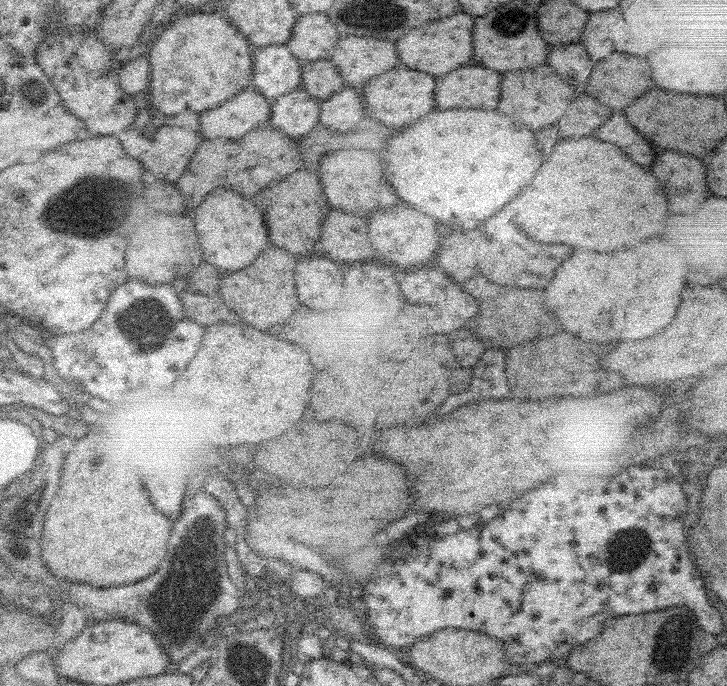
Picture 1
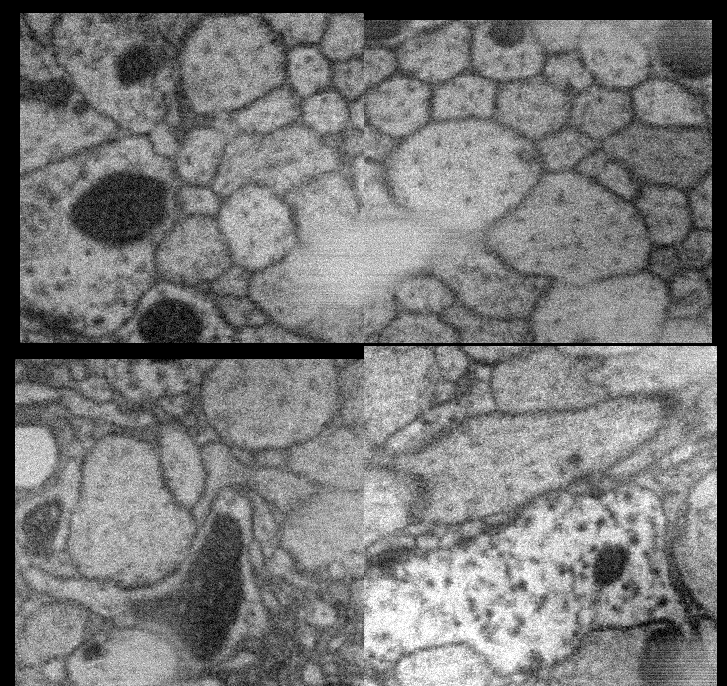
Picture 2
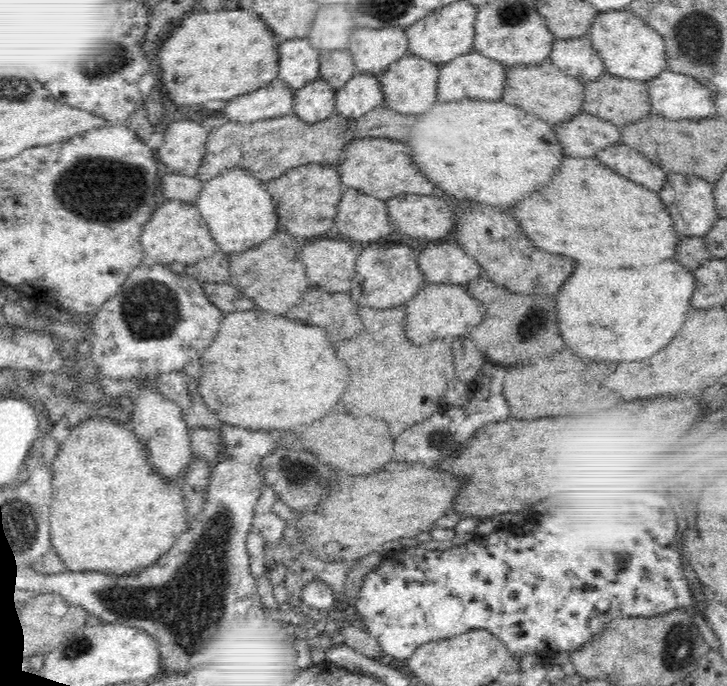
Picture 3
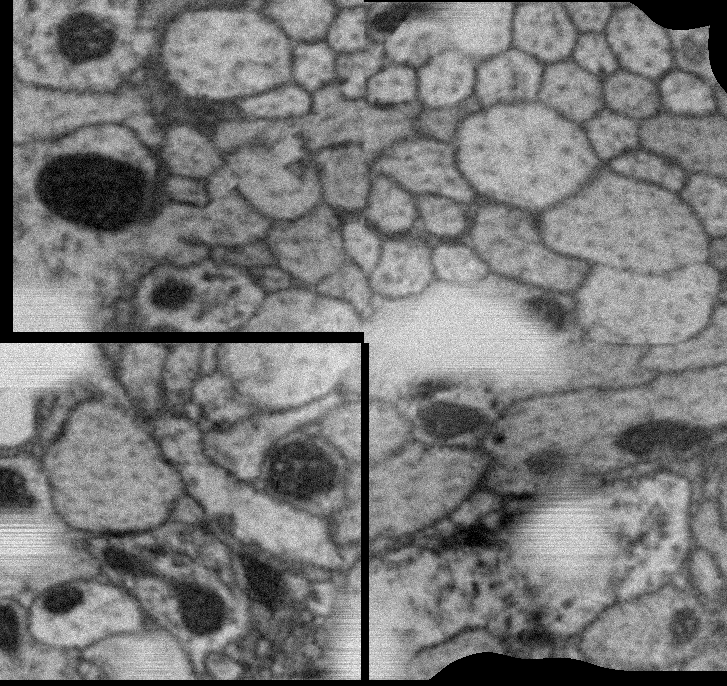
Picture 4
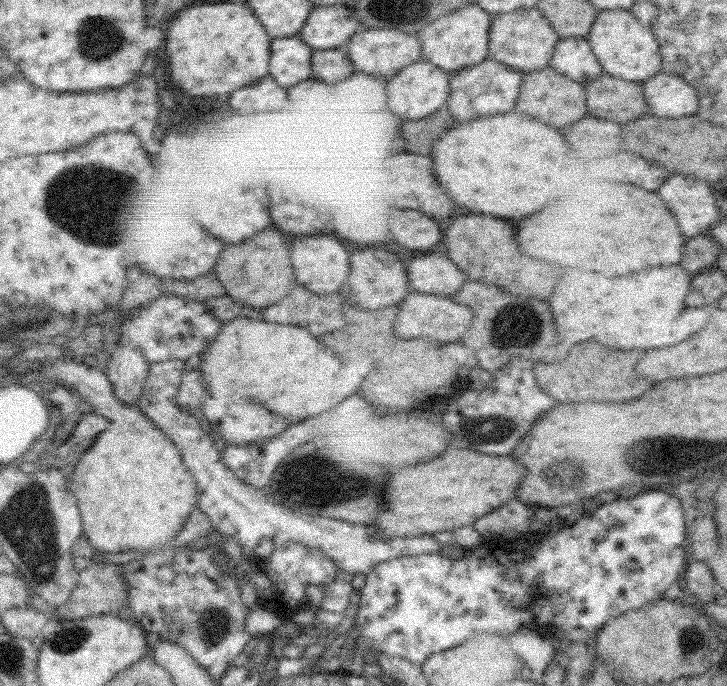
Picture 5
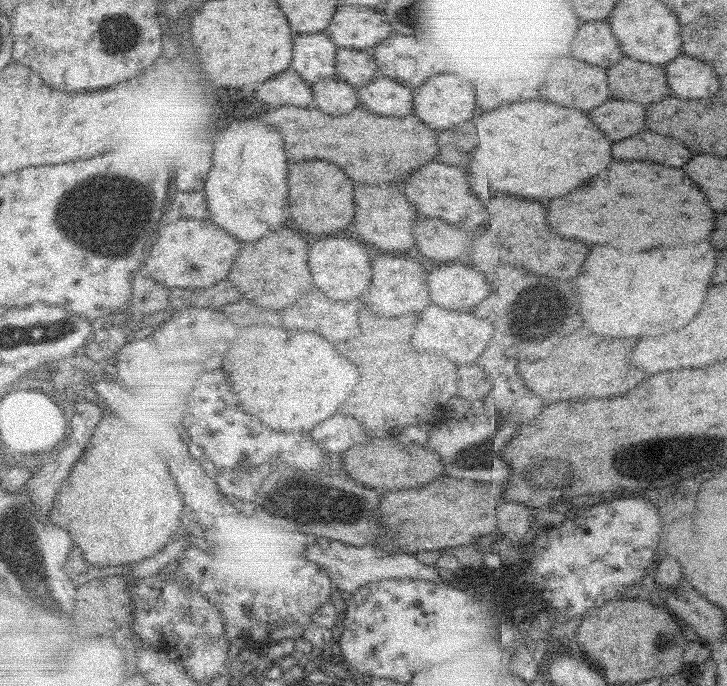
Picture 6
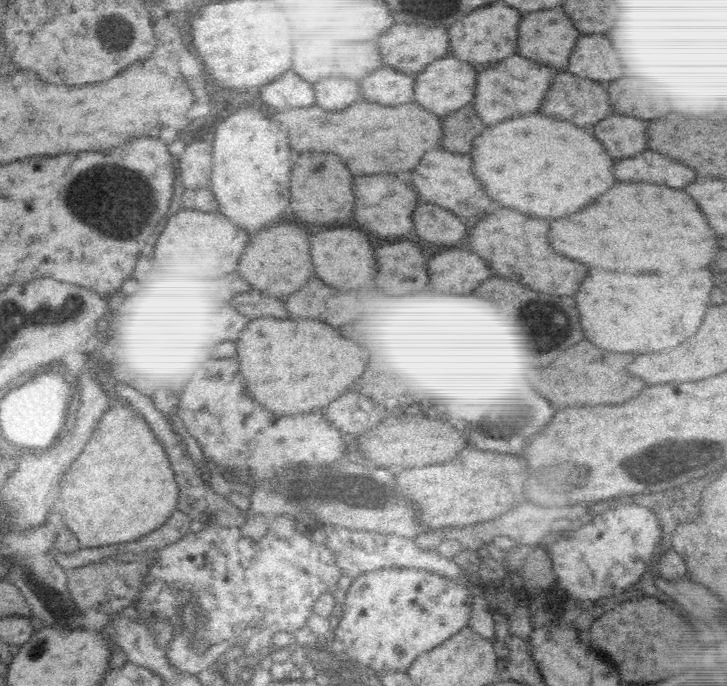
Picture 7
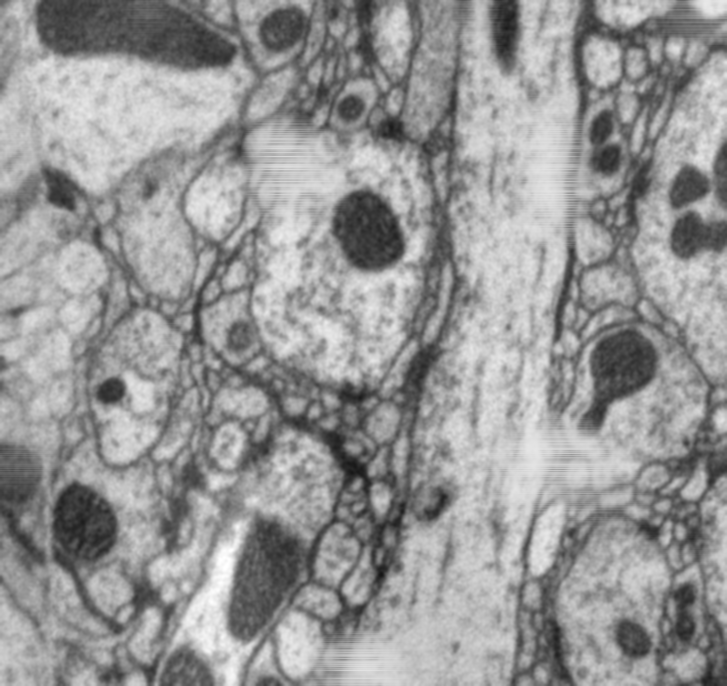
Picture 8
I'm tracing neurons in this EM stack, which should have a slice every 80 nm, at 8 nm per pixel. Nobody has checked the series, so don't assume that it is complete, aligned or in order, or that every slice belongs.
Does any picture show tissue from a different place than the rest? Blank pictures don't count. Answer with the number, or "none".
8

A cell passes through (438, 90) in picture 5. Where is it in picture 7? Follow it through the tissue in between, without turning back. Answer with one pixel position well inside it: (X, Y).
(446, 85)

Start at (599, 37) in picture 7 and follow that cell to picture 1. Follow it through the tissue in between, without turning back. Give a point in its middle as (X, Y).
(570, 60)

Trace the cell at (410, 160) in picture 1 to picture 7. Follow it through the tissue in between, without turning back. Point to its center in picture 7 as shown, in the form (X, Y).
(547, 168)

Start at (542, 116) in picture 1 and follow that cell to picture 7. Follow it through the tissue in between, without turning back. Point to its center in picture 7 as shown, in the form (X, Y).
(583, 102)

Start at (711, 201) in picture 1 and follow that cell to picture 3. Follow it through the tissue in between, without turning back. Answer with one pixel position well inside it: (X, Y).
(726, 235)

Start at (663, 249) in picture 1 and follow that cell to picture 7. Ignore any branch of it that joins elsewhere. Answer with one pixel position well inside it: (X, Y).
(623, 313)

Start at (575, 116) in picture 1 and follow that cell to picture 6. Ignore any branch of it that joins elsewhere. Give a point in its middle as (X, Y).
(618, 120)

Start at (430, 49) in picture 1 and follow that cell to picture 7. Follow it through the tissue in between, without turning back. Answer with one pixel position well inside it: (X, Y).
(489, 34)

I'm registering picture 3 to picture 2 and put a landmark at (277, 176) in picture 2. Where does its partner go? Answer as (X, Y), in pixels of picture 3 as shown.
(258, 167)

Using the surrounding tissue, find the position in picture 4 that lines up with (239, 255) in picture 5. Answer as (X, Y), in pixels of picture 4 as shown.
(293, 228)

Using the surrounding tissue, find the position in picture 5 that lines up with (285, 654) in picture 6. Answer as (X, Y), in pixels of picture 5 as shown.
(297, 636)

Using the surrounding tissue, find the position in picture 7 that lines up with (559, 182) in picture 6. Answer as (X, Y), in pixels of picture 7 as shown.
(554, 199)

